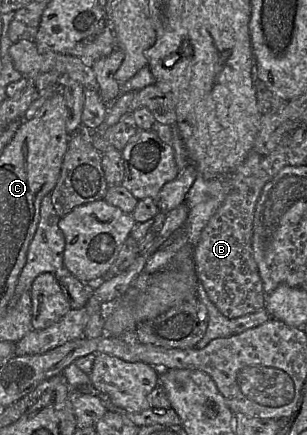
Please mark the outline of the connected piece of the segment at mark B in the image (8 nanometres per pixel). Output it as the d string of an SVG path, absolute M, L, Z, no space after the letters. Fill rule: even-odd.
M287 135L269 154L263 156L257 170L232 190L209 219L193 251L195 272L208 298L227 318L234 319L265 308L265 292L253 256L253 220L257 201L267 182L289 165Z

